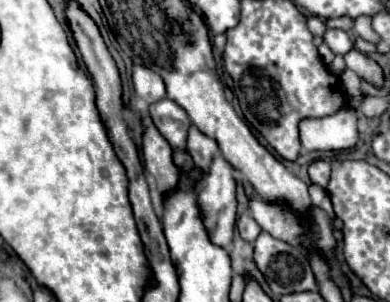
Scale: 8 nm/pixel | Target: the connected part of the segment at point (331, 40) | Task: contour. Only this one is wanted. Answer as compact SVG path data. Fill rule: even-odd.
M326 29L324 43L332 49L332 53L340 53L340 55L354 49L354 43L352 43L350 35L346 31L342 31L342 29Z

